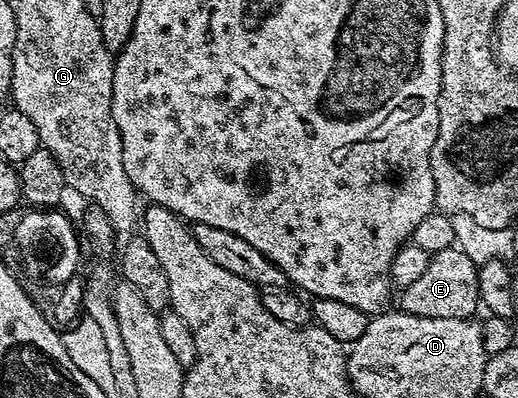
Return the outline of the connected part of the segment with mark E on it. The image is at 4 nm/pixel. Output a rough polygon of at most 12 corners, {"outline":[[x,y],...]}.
{"outline":[[457,246],[429,255],[398,296],[422,318],[475,317],[478,265]]}

